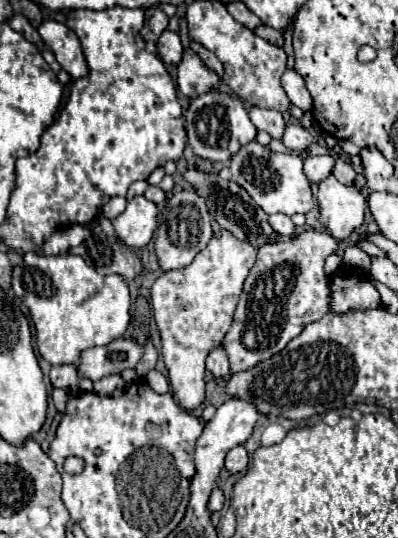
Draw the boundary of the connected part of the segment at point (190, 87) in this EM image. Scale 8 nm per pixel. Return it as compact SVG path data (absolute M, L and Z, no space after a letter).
M190 49L184 53L184 59L178 67L178 89L184 95L196 97L208 93L218 81L220 77L214 71L206 69L198 59L198 55L194 55Z

